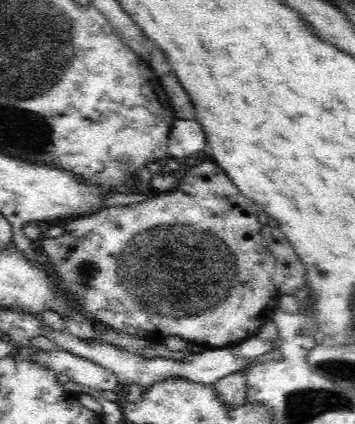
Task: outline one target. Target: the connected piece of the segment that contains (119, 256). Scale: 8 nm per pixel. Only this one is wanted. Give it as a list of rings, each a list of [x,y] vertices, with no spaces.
[[[205,159],[198,167],[185,169],[178,177],[179,188],[168,193],[155,193],[141,203],[129,203],[107,207],[91,217],[79,217],[67,221],[63,228],[65,233],[56,239],[43,237],[43,253],[38,251],[43,259],[48,262],[58,276],[60,287],[66,290],[72,301],[77,303],[89,317],[97,319],[105,326],[120,329],[131,335],[147,336],[153,341],[160,341],[168,335],[178,335],[187,339],[193,348],[225,348],[230,347],[249,337],[255,337],[259,327],[267,320],[272,319],[273,311],[278,307],[281,293],[273,281],[272,275],[276,261],[269,251],[262,237],[262,225],[259,223],[259,207],[256,203],[245,197],[239,188],[219,165],[210,159]]]

